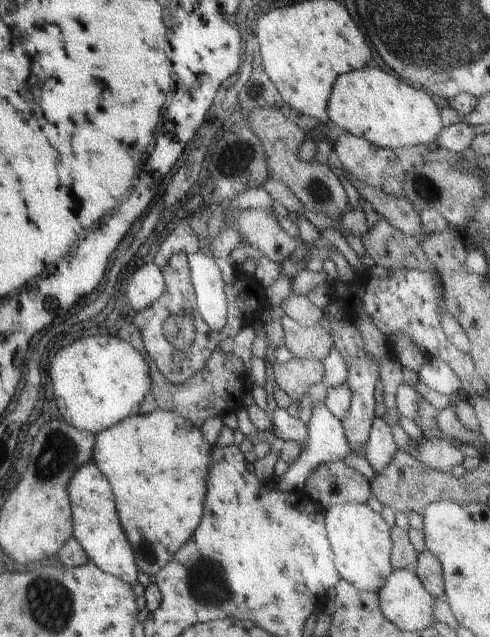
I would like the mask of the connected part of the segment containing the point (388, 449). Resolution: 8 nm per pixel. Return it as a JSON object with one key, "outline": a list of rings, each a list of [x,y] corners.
{"outline":[[[373,416],[363,457],[368,461],[374,475],[390,463],[396,450],[390,426],[382,416]]]}

